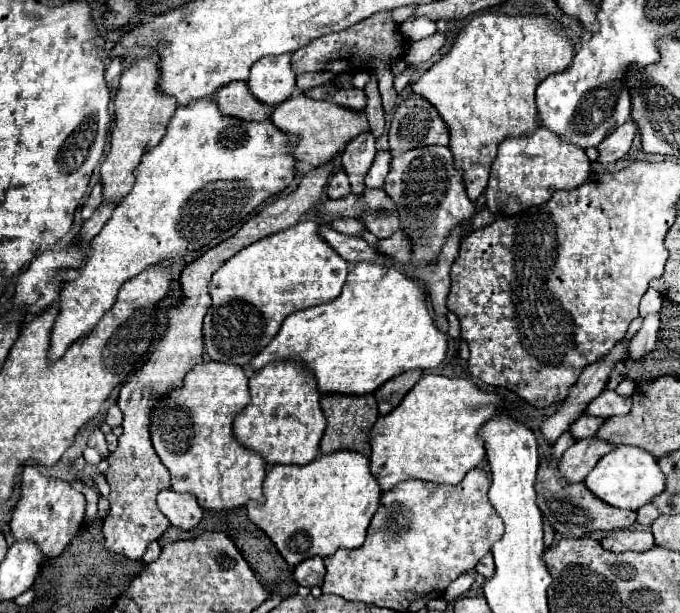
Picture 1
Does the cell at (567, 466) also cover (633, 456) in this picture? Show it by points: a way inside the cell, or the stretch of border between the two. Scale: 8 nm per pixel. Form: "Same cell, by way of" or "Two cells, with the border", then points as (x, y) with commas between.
Two cells, with the border (584, 482), (584, 479), (596, 466), (596, 463), (604, 455), (613, 451), (615, 446)

